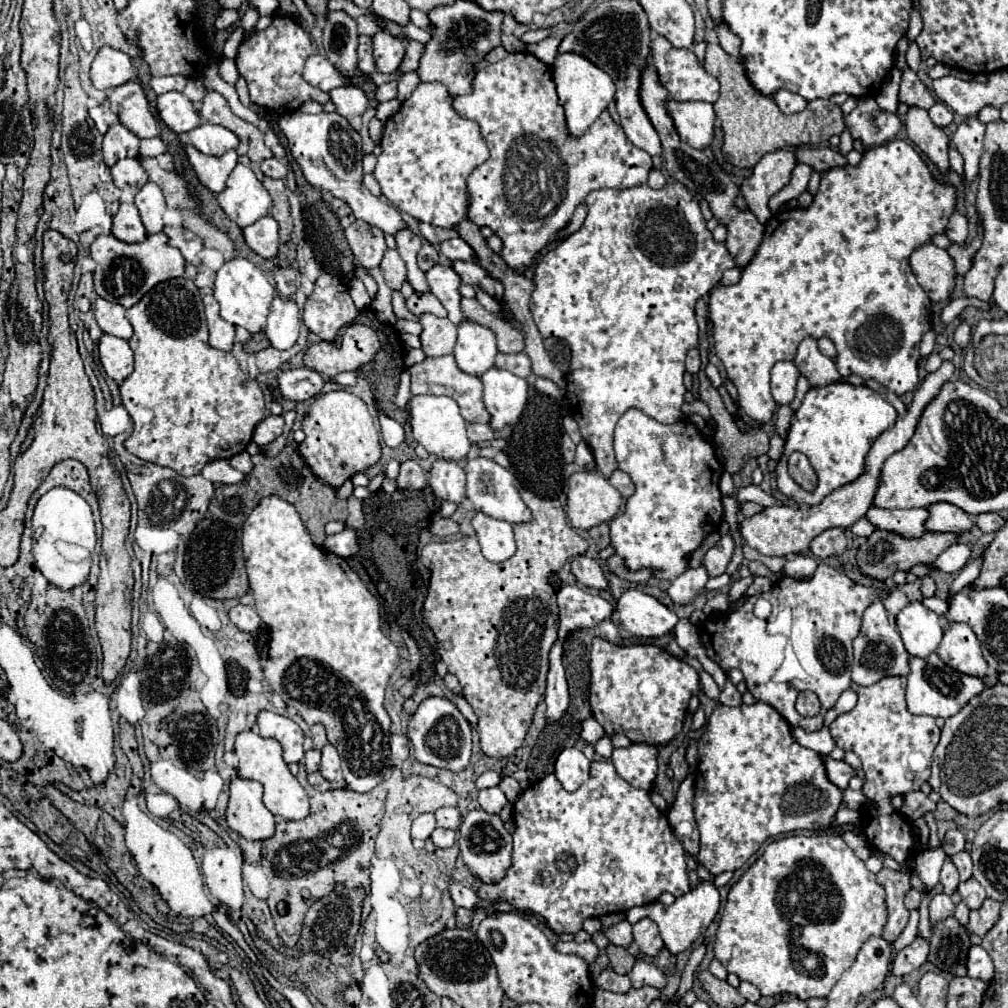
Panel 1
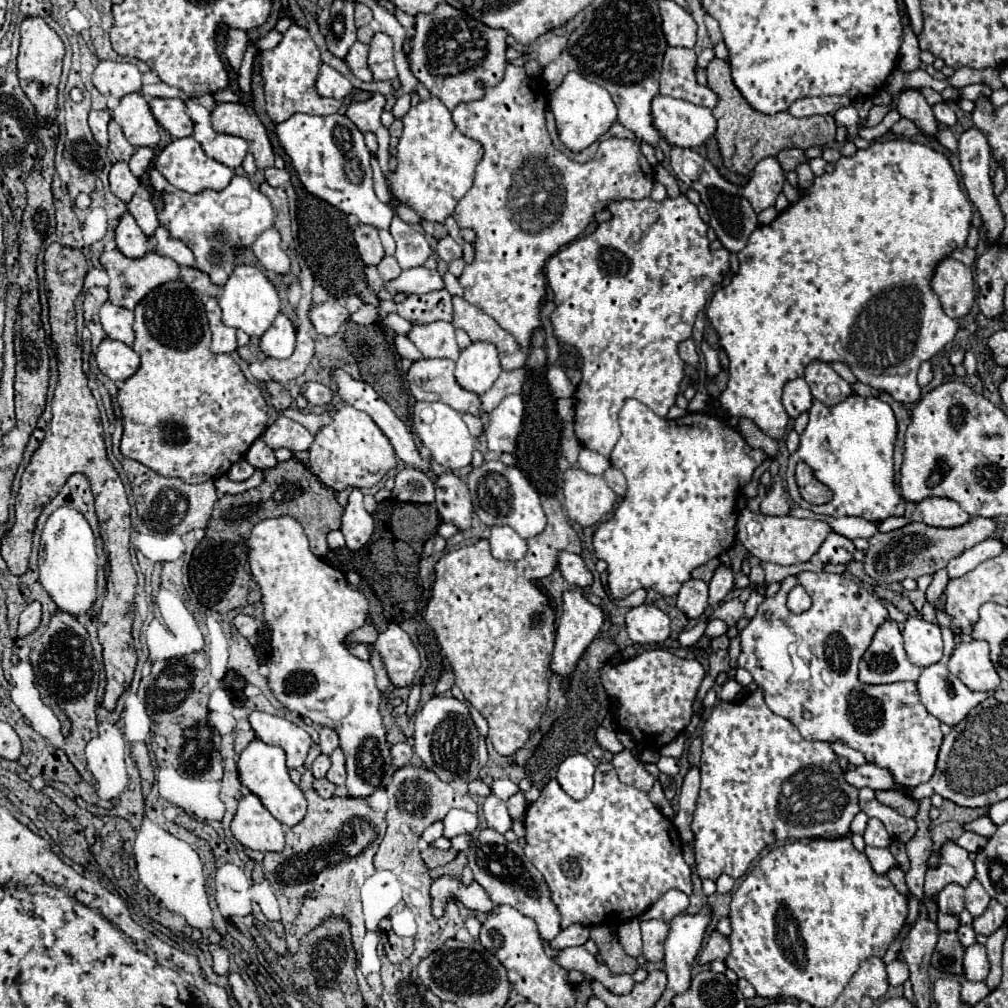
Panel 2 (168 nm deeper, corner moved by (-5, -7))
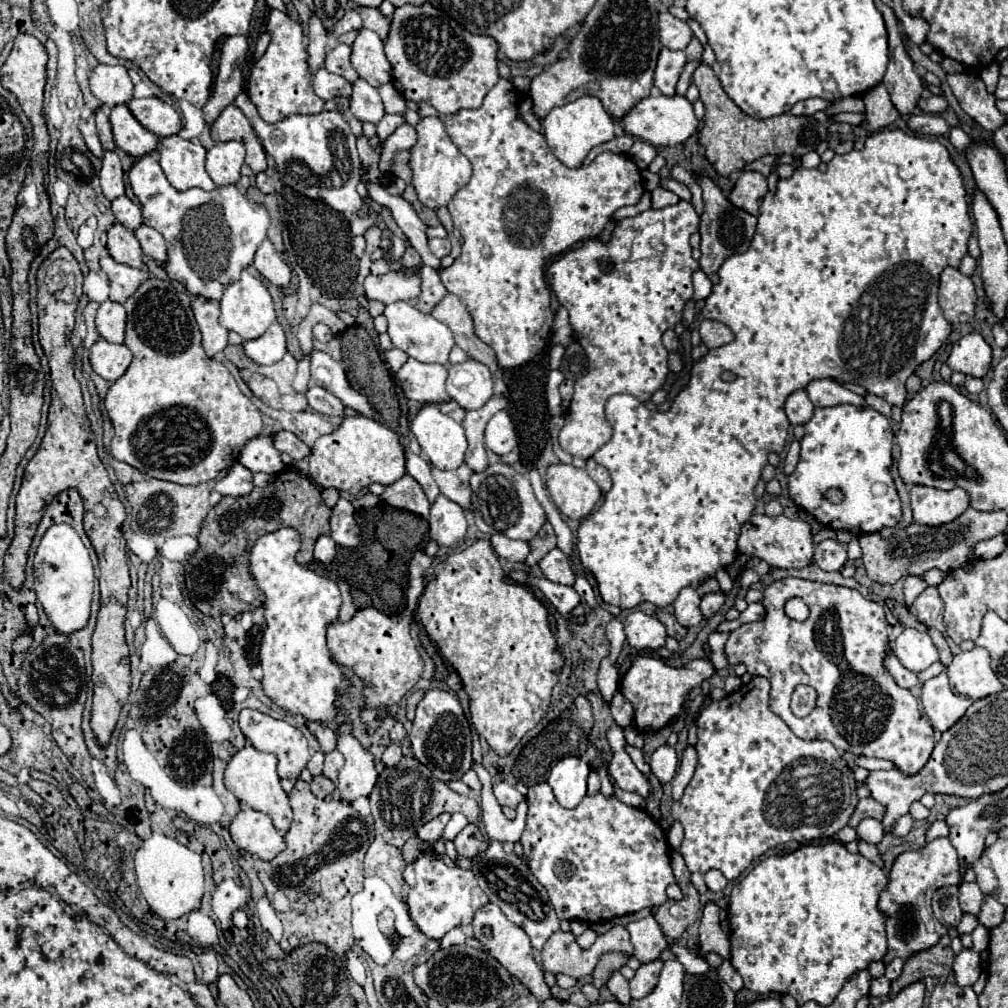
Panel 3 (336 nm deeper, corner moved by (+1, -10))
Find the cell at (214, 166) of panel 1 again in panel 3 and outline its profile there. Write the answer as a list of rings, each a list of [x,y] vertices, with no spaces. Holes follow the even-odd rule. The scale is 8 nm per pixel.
[[[180,135],[164,137],[160,143],[160,165],[172,187],[186,191],[200,187],[212,191],[216,185],[204,169],[206,149],[200,143],[182,139]]]

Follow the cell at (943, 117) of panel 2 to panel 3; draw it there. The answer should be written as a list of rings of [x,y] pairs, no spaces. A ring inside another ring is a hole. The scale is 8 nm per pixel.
[[[932,95],[930,99],[920,99],[918,101],[918,109],[922,109],[924,113],[942,113],[948,107],[946,97],[944,95]]]

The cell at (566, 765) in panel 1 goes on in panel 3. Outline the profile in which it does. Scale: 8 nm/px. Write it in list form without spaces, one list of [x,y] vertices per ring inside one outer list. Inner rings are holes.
[[[564,757],[556,763],[556,767],[548,775],[548,785],[552,787],[556,801],[574,809],[586,795],[586,779],[590,773],[590,765],[580,757]]]

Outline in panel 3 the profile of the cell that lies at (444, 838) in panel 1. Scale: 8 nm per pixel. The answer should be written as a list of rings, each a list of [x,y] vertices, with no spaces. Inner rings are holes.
[[[466,825],[454,839],[454,845],[456,845],[456,851],[458,855],[462,857],[468,857],[472,859],[476,853],[482,853],[484,849],[488,849],[488,841],[484,841],[480,829],[476,825]]]

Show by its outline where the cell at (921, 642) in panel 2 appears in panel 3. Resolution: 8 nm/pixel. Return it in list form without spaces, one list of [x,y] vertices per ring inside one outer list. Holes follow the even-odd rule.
[[[904,629],[892,643],[892,651],[900,659],[900,663],[914,673],[924,671],[938,661],[938,651],[930,635],[918,629]]]

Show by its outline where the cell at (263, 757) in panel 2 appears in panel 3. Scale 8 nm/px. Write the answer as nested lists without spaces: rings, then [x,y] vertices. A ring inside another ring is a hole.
[[[252,745],[242,747],[230,759],[230,763],[228,763],[226,771],[224,771],[224,783],[238,797],[240,803],[252,807],[254,811],[262,811],[262,813],[270,815],[272,821],[274,821],[274,827],[280,833],[286,833],[290,829],[292,809],[290,809],[290,803],[288,803],[288,795],[280,787],[280,777],[276,773],[276,757],[274,755],[256,751]]]

